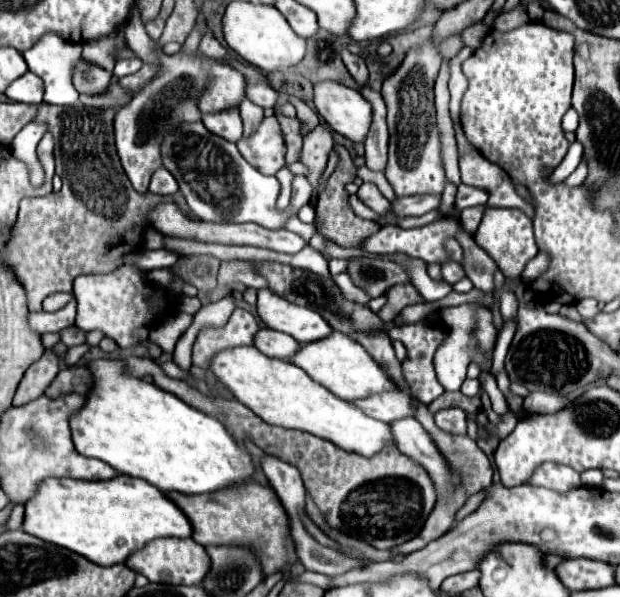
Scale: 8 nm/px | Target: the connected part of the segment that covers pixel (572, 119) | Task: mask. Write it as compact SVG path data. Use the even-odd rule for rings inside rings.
M571 107L563 116L562 127L565 132L575 132L579 125L579 115Z

